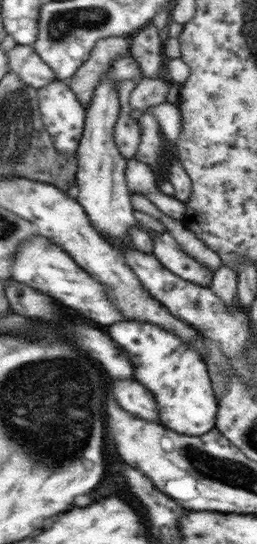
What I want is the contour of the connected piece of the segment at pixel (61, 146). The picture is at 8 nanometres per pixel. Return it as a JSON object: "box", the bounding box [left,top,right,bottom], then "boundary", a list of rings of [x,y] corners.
{"box":[37,80,86,155],"boundary":[[[64,80],[51,81],[37,91],[45,129],[59,153],[76,155],[84,130],[86,108]]]}

